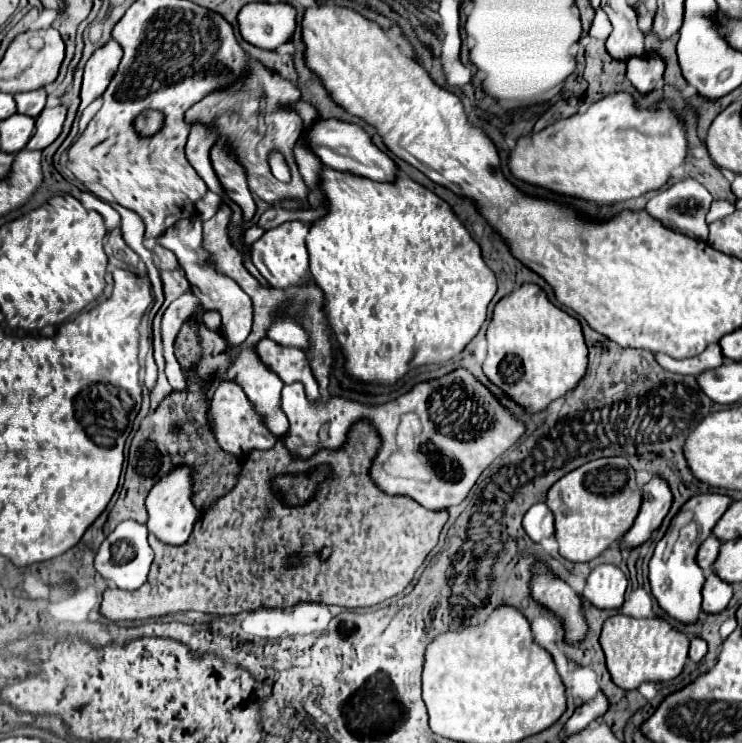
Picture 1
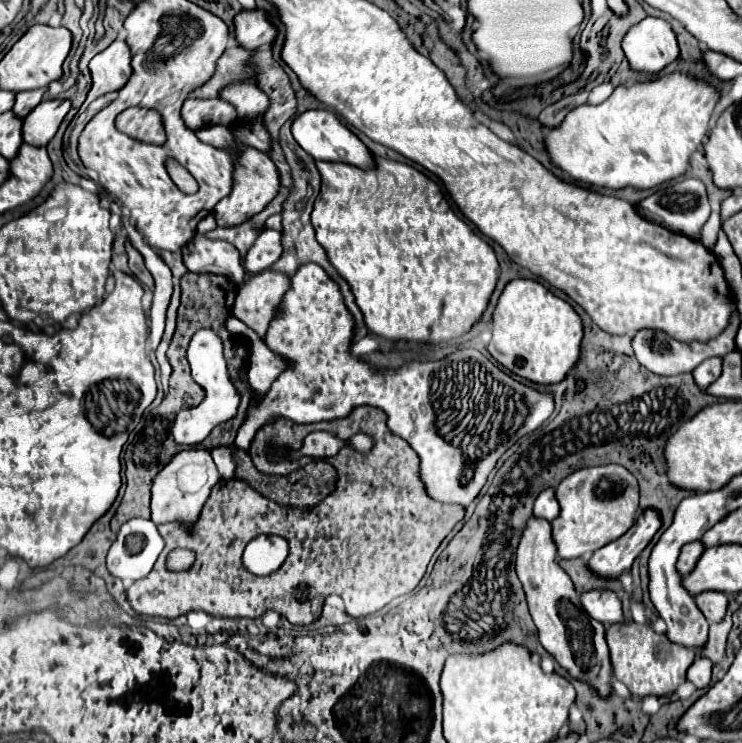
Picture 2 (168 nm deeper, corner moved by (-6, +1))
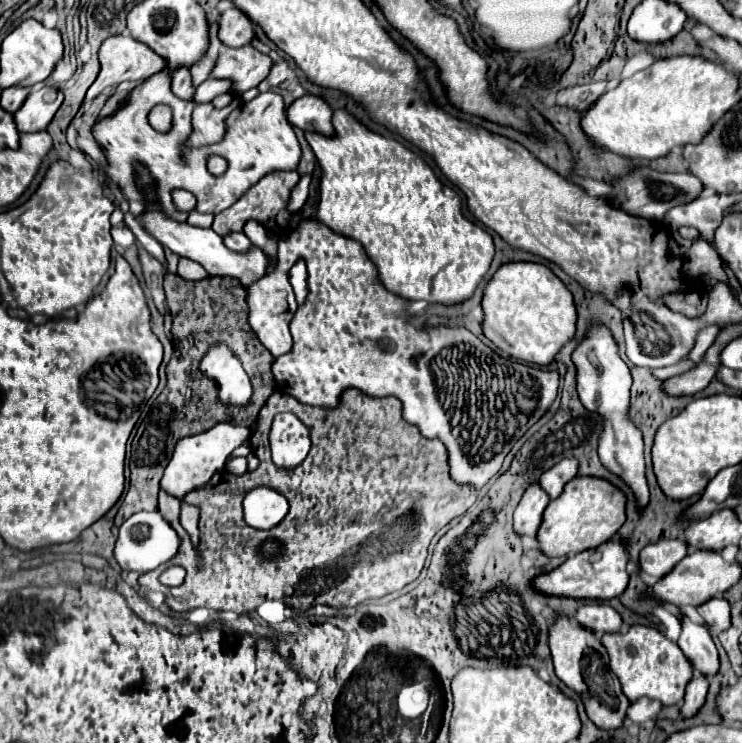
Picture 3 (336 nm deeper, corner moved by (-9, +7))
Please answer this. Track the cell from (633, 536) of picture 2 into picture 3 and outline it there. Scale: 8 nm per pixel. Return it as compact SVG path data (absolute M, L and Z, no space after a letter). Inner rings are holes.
M608 540L598 548L584 550L580 554L570 556L562 566L552 570L550 574L542 574L534 578L534 588L542 594L570 596L570 598L594 598L594 600L610 600L620 596L628 586L628 544L624 540Z

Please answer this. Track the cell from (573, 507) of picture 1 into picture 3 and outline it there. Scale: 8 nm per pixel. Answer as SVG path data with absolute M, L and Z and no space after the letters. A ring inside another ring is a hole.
M574 476L562 496L552 500L544 512L538 544L546 556L570 556L588 548L598 548L610 540L626 522L626 494L606 478Z

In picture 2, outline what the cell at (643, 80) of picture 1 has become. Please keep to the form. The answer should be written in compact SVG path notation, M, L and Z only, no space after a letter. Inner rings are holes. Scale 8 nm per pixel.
M647 16L623 38L623 52L633 70L659 72L679 58L679 46L669 22Z

